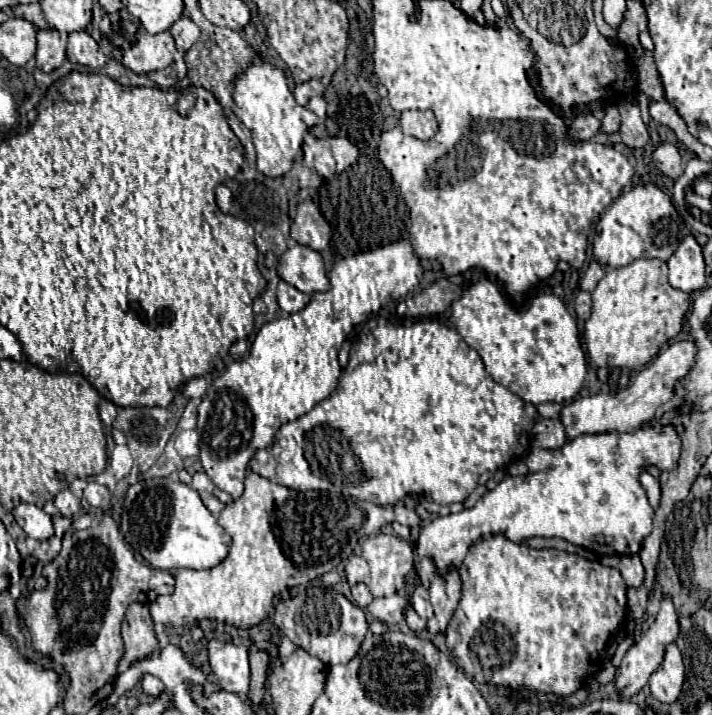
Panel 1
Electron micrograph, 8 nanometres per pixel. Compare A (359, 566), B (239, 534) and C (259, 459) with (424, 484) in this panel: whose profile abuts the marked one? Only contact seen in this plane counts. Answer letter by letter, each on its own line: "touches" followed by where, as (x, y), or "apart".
A: apart
B: touches (354, 497)
C: touches (275, 463)

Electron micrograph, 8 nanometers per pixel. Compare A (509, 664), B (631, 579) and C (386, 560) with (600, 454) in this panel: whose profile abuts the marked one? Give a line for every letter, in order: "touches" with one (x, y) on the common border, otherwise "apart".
A: touches (489, 535)
B: touches (628, 554)
C: touches (414, 552)

